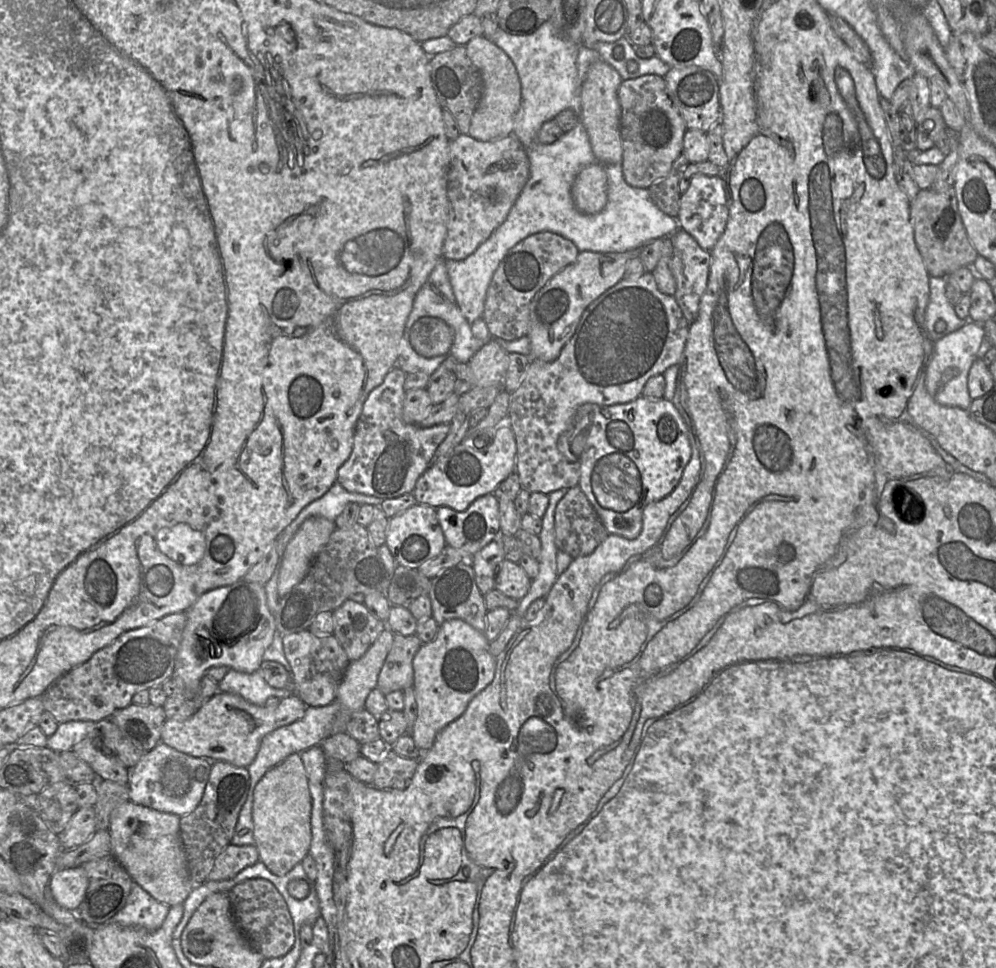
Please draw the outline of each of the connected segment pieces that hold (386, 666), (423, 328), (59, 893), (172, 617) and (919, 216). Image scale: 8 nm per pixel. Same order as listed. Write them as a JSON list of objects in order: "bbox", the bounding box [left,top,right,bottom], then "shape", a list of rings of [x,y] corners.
[{"bbox":[377,635,422,695],"shape":[[[394,635],[392,647],[378,675],[377,688],[383,695],[412,688],[413,658],[422,644],[416,635]]]},{"bbox":[409,317,453,356],"shape":[[[421,317],[410,329],[409,342],[420,356],[448,356],[453,344],[453,331],[442,319]]]},{"bbox":[49,867,87,911],"shape":[[[82,867],[56,869],[49,880],[53,900],[70,911],[79,906],[87,885],[87,874]]]},{"bbox":[40,612,187,723],"shape":[[[186,612],[168,614],[147,625],[124,632],[109,645],[96,651],[87,661],[77,665],[54,681],[40,697],[46,712],[58,723],[110,719],[115,711],[132,704],[132,697],[142,690],[158,688],[173,677],[176,655],[187,622]]]},{"bbox":[910,186,979,277],"shape":[[[952,186],[943,190],[921,189],[910,201],[910,222],[916,246],[931,277],[942,277],[957,269],[971,267],[979,257],[968,238]]]}]

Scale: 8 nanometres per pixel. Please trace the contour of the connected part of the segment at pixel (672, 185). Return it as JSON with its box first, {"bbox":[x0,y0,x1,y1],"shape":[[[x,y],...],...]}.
{"bbox":[648,155,688,218],"shape":[[[681,155],[673,163],[670,173],[648,188],[652,202],[672,218],[677,217],[681,196],[688,186],[686,178],[681,176],[681,171],[687,164],[687,160]]]}

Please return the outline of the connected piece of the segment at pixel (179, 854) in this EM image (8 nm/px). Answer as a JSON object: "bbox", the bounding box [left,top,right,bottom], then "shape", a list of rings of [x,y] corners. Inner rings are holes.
{"bbox":[108,801,194,908],"shape":[[[127,801],[112,811],[108,832],[113,857],[136,884],[170,908],[185,901],[194,887],[180,838],[180,816]]]}

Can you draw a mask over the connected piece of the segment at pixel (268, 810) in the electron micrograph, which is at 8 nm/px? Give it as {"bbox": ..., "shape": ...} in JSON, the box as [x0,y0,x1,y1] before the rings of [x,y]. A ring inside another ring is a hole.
{"bbox":[252,753,312,876],"shape":[[[298,753],[287,756],[268,769],[252,789],[254,846],[262,862],[273,874],[283,876],[309,854],[312,799]]]}

